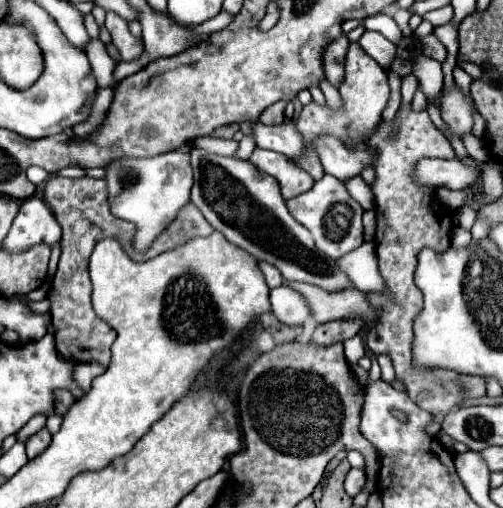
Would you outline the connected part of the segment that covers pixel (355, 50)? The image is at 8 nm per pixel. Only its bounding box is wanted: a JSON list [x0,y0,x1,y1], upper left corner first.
[296,42,390,180]

